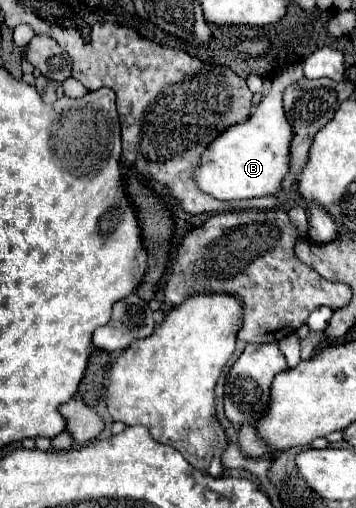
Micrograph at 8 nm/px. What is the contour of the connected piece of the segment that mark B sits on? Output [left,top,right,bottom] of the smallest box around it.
[194,62,304,200]

